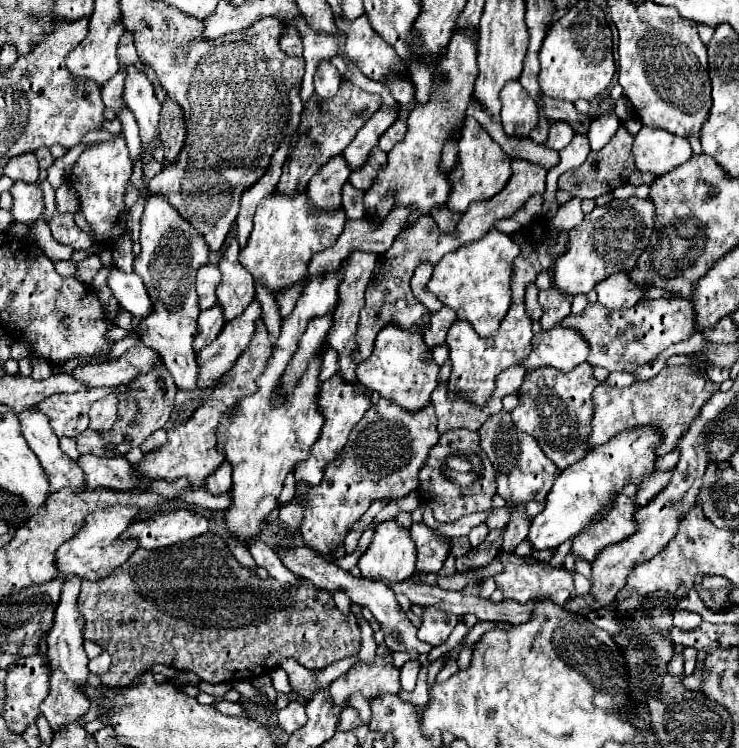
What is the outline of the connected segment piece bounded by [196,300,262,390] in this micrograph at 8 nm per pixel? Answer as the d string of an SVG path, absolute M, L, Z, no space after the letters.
M254 300L250 302L250 306L244 310L242 316L226 322L222 334L218 334L218 338L210 346L206 346L196 354L200 368L198 390L210 386L214 378L230 370L230 366L236 362L242 350L250 344L250 338L254 336L260 318L262 318L262 306Z

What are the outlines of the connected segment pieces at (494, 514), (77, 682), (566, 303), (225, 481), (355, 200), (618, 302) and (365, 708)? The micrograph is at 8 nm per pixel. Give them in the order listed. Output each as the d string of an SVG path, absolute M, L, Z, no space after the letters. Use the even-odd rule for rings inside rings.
M506 506L490 510L490 516L486 518L488 528L504 528L508 522L510 522L510 510Z
M68 578L62 588L62 596L54 614L54 626L48 632L48 662L52 666L52 676L50 676L50 692L46 700L42 702L42 714L50 722L52 730L58 730L60 726L68 722L80 722L80 716L88 712L90 700L82 694L82 682L88 678L88 656L84 654L82 648L82 614L78 612L76 598L80 592L80 578Z
M550 286L548 290L540 290L538 304L544 310L544 314L540 318L542 330L546 330L548 326L560 324L562 318L566 318L570 314L570 300L560 290L556 290L554 286Z
M222 462L222 466L216 472L212 472L204 482L206 492L212 496L226 494L230 490L230 486L232 486L232 470L230 470L228 462Z
M346 182L342 186L342 206L344 206L348 218L352 218L352 220L364 218L362 198L364 198L364 192L358 190L358 188L354 188L350 182Z
M616 272L610 278L598 282L594 290L598 294L598 302L608 310L632 308L640 298L644 298L644 288L634 286L624 272Z
M354 694L354 696L350 698L350 706L358 712L358 716L360 716L360 720L362 720L364 724L368 724L368 722L370 722L370 718L372 718L370 702L368 702L366 698L362 698L362 694Z

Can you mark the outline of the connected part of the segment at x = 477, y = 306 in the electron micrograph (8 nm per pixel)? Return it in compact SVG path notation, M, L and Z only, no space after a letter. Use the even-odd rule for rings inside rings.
M492 228L484 238L474 240L446 254L434 266L428 290L434 292L444 306L454 308L460 320L468 320L478 336L492 338L498 332L498 326L512 302L510 280L512 280L514 260L518 258L518 254L520 246L512 240L512 236Z

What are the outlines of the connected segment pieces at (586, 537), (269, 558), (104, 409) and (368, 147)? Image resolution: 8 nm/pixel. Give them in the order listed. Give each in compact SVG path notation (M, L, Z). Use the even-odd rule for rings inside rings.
M620 494L614 500L614 506L604 516L590 522L590 526L586 526L586 530L582 530L574 538L572 554L576 558L584 558L586 562L592 564L594 558L606 546L616 544L616 542L620 542L620 540L624 540L636 532L636 524L632 518L634 512L636 512L634 498Z
M256 540L256 542L250 542L248 544L248 552L252 554L252 558L256 560L256 564L260 568L266 568L268 574L278 580L280 584L300 584L300 576L296 576L294 572L286 570L286 566L282 564L282 560L278 558L278 554L262 540Z
M106 396L94 402L90 408L90 430L100 432L100 434L110 430L116 418L116 410L118 410L118 400L112 396Z
M380 108L358 130L356 138L348 144L348 148L342 154L344 160L346 160L346 164L350 166L350 170L358 170L358 166L364 166L366 164L366 158L376 148L378 138L386 132L386 128L392 126L394 120L396 120L396 110L392 110L392 108Z

